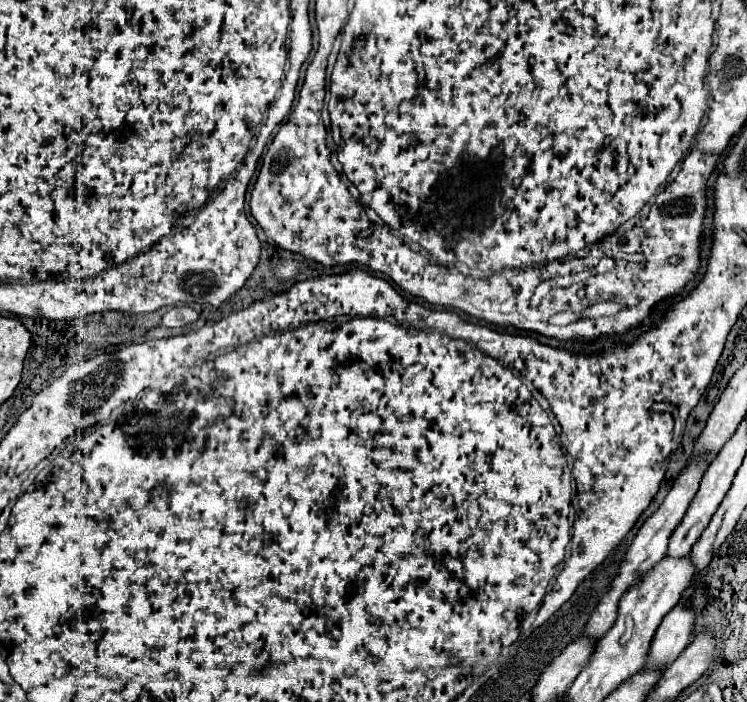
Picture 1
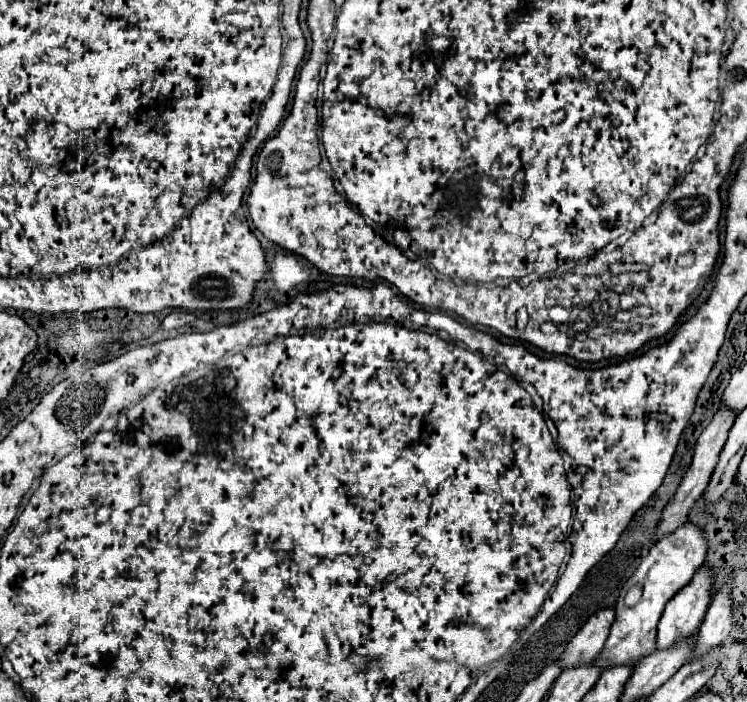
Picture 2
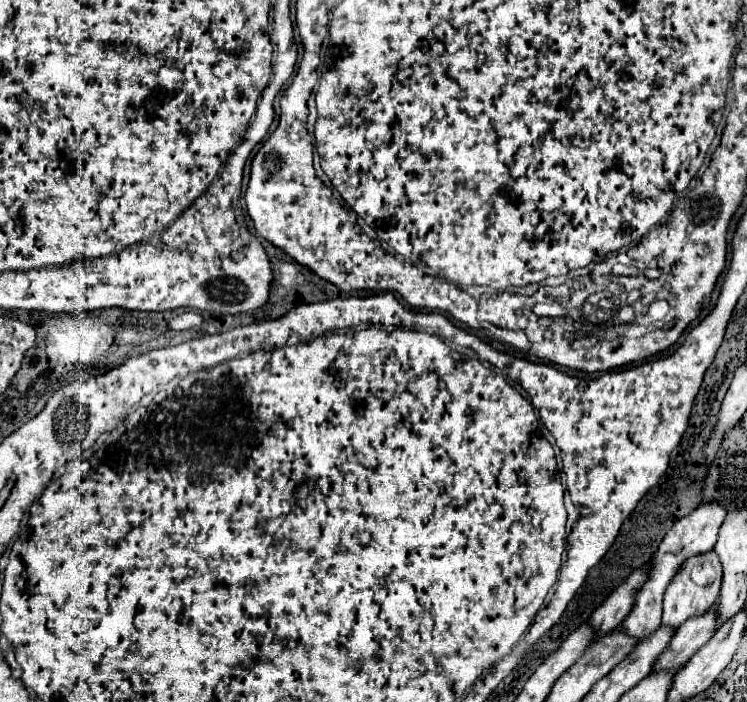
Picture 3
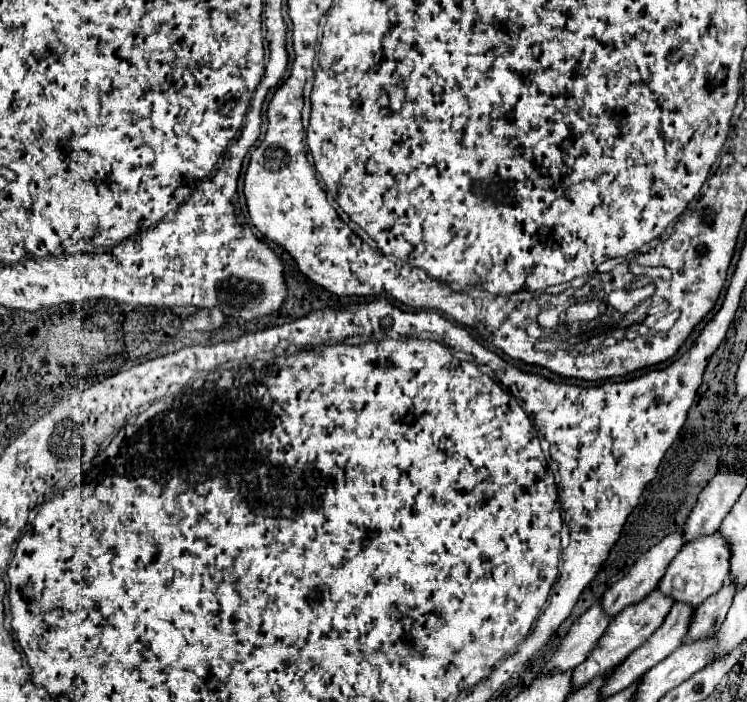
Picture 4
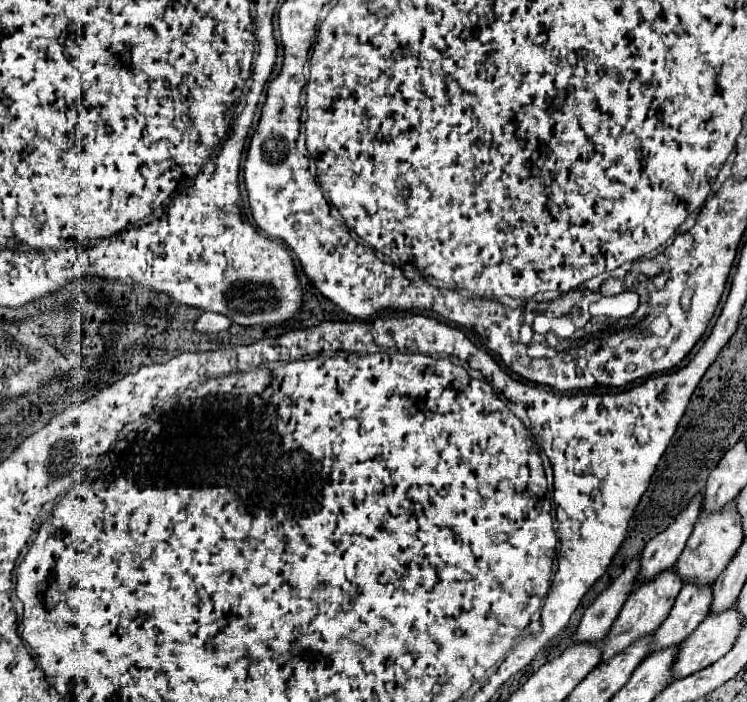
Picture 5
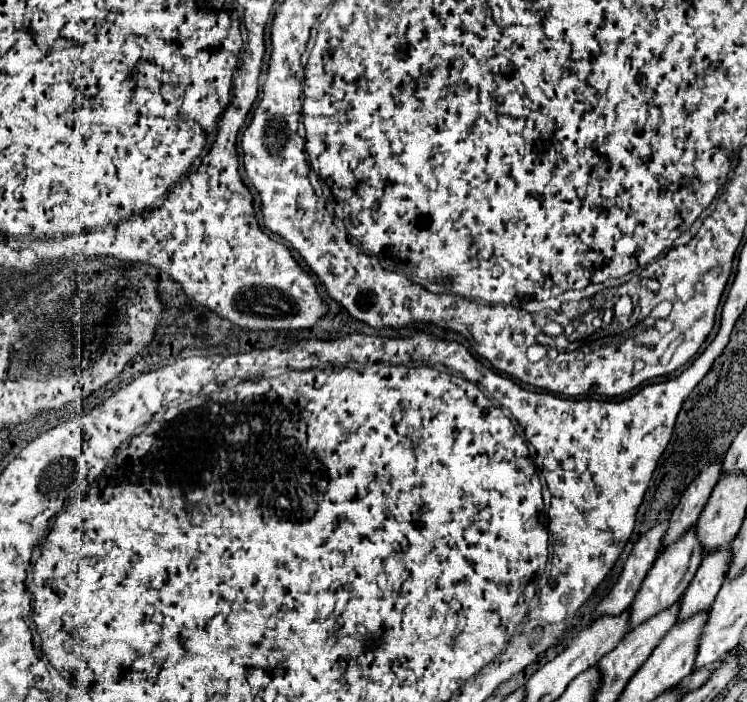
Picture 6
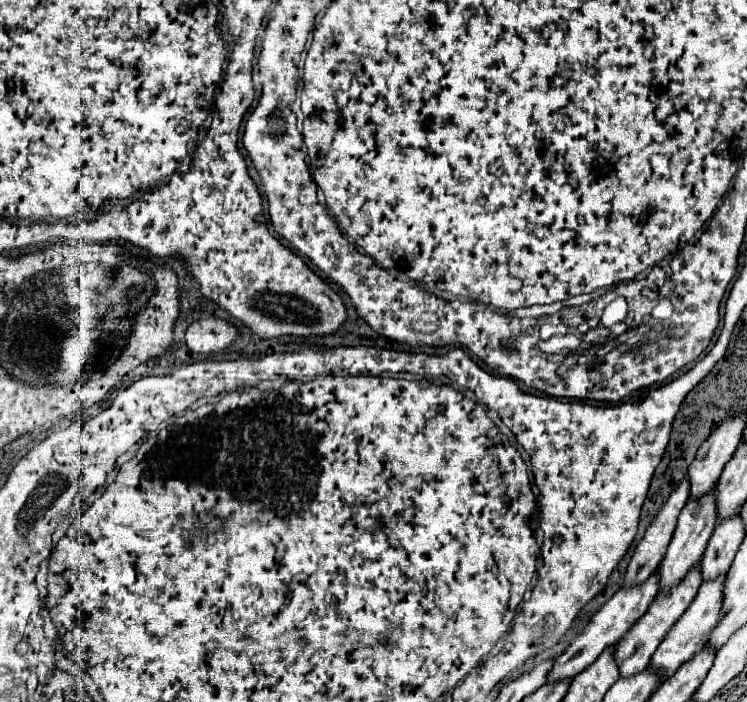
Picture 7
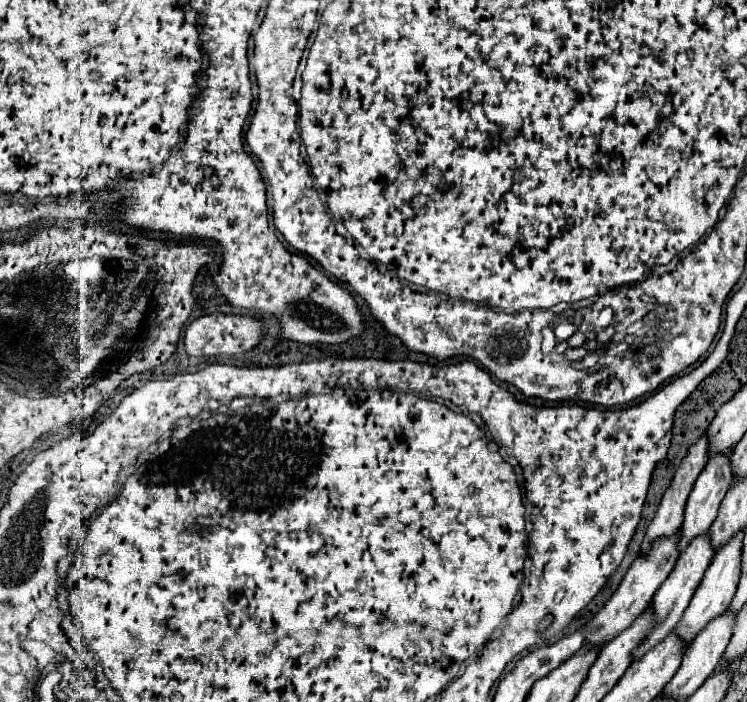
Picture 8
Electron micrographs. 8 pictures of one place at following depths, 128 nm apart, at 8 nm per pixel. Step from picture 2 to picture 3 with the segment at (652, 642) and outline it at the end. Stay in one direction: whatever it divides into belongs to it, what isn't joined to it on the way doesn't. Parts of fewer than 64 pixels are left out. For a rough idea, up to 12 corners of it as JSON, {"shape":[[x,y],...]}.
{"shape":[[724,508],[680,518],[648,564],[620,630],[652,636],[680,564],[714,550]]}

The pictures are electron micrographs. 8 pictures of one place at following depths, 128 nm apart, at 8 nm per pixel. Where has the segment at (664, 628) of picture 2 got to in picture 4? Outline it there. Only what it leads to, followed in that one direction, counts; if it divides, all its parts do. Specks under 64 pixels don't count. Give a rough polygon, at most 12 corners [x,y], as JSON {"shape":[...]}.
{"shape":[[722,536],[688,542],[658,590],[692,608],[728,578]]}

